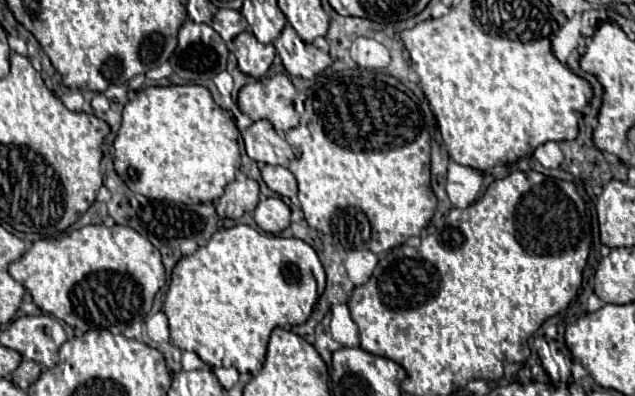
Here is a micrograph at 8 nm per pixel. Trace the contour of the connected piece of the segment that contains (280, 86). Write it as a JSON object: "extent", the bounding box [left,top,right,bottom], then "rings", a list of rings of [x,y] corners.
{"extent":[238,74,298,136],"rings":[[[284,74],[258,80],[256,84],[246,84],[238,94],[238,106],[252,120],[270,120],[280,136],[298,124],[298,114],[294,110],[296,88]]]}

